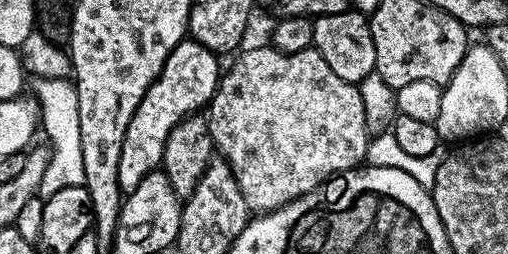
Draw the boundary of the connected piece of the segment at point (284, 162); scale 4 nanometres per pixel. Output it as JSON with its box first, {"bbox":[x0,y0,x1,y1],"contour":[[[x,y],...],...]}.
{"bbox":[207,46,369,214],"contour":[[[273,46],[266,47],[244,47],[234,57],[236,60],[231,69],[220,75],[207,116],[211,141],[218,155],[233,170],[237,186],[241,186],[241,194],[245,194],[248,209],[255,214],[277,210],[299,196],[309,194],[340,172],[362,165],[369,141],[365,106],[358,87],[345,82],[345,78],[337,78],[329,62],[321,58],[314,46],[300,52],[282,52]]]}

